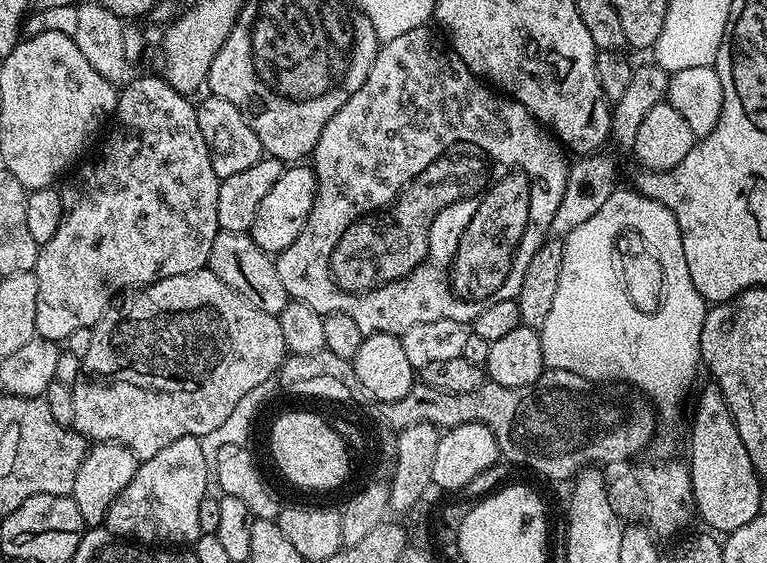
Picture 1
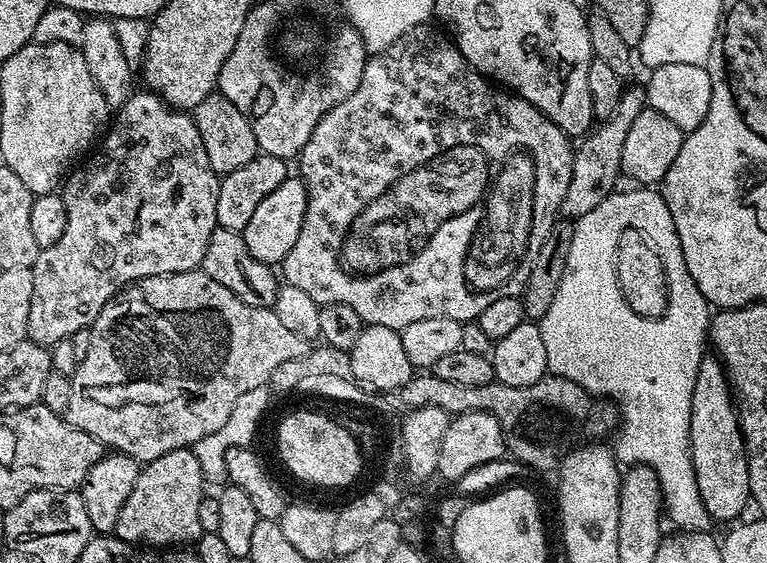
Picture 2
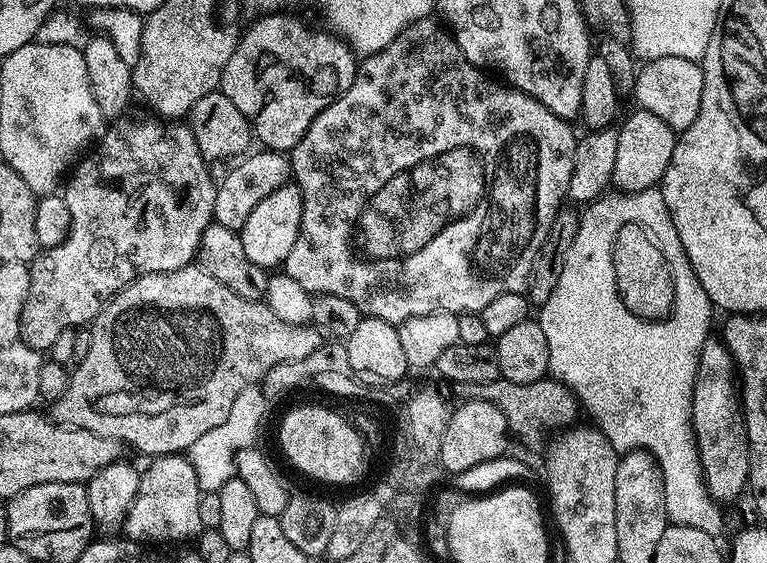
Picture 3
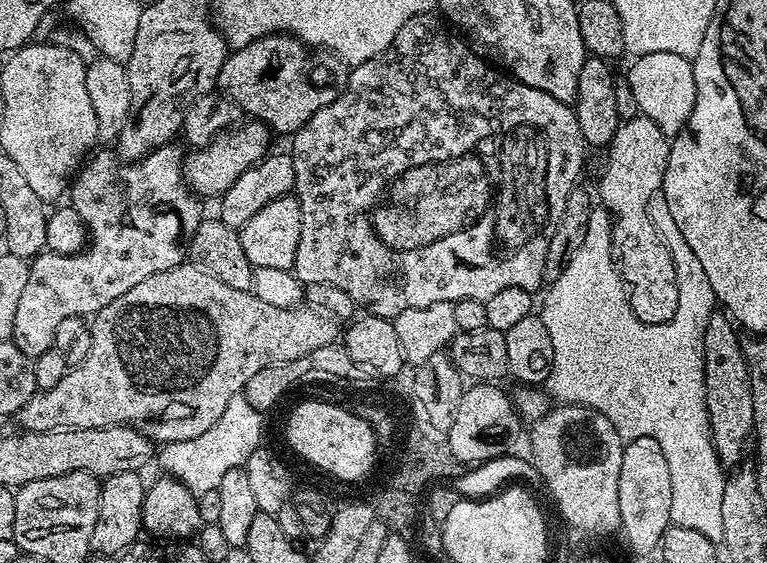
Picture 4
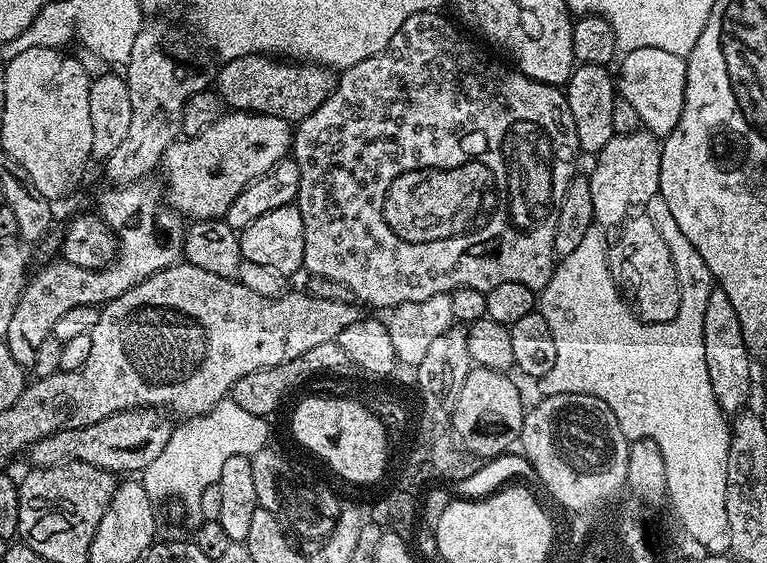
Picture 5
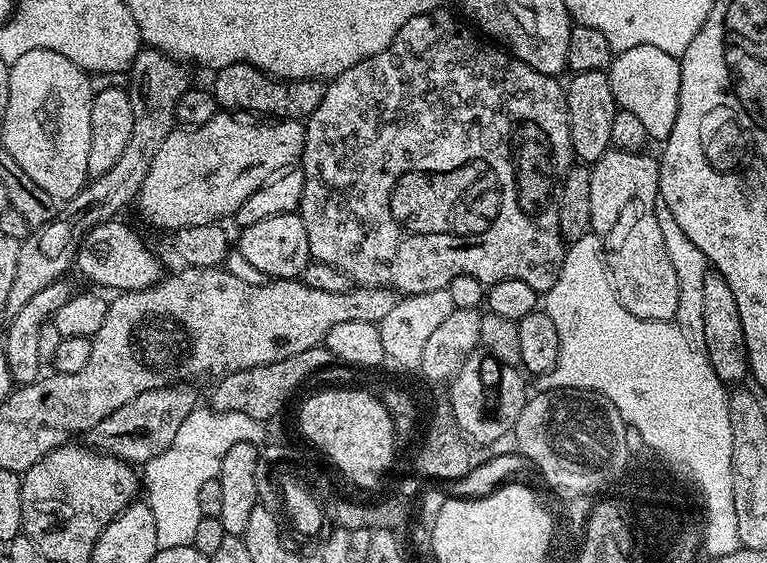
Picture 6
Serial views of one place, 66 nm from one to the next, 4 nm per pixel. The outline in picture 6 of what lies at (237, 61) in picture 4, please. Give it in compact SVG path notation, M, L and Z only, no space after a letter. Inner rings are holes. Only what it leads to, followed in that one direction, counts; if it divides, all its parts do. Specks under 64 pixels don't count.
M231 64L213 76L216 77L210 83L210 91L221 109L235 110L240 114L257 112L260 118L303 121L311 112L318 110L324 97L325 85L319 80L278 80L249 64Z

